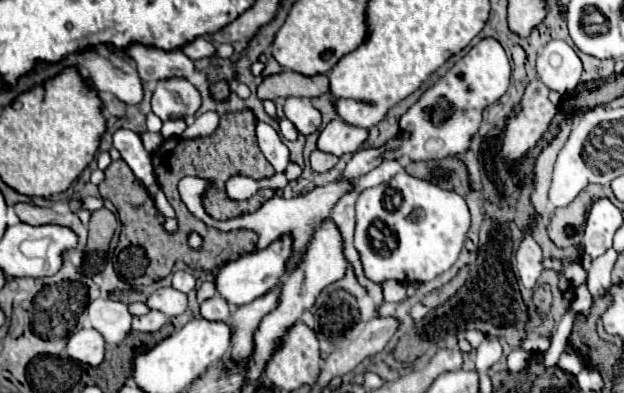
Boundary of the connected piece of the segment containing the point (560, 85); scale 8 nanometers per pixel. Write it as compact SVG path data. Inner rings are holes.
M550 41L538 55L536 73L546 87L566 95L572 93L580 83L582 61L568 43Z

